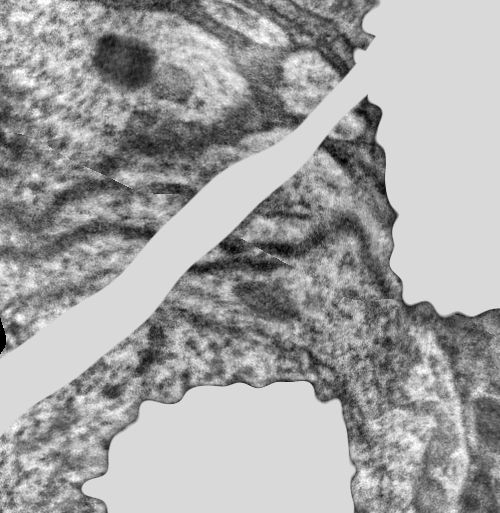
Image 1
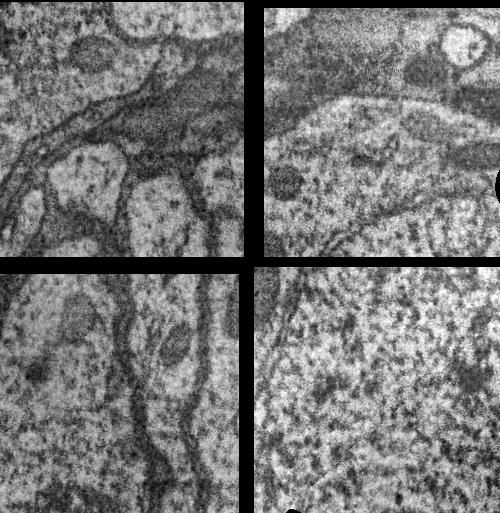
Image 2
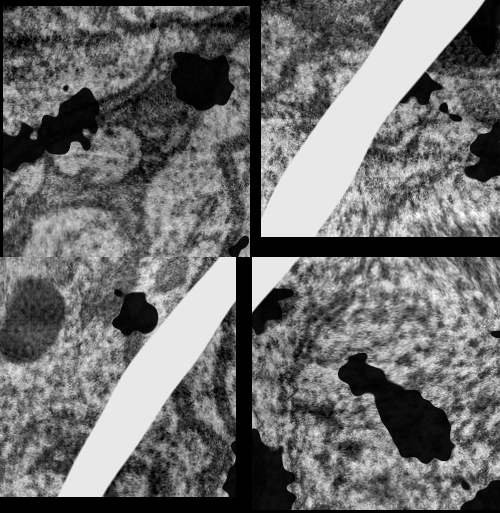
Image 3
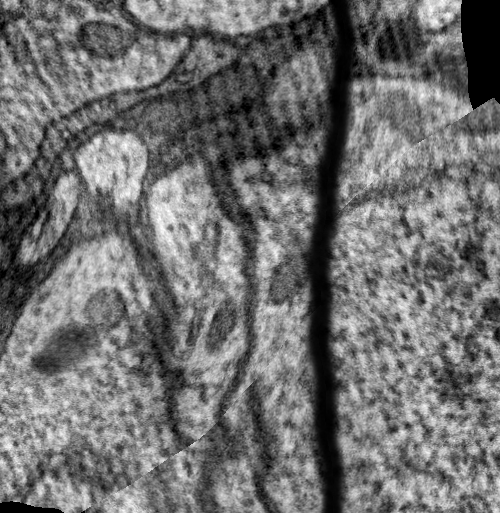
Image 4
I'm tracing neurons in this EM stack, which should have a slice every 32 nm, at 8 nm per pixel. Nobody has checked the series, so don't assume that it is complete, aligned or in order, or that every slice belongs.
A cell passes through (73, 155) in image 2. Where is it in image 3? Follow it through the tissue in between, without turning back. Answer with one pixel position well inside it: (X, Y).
(104, 150)

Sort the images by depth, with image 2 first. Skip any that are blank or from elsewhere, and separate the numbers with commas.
2, 4, 1, 3

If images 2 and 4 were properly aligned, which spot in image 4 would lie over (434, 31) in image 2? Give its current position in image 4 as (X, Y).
(406, 0)

